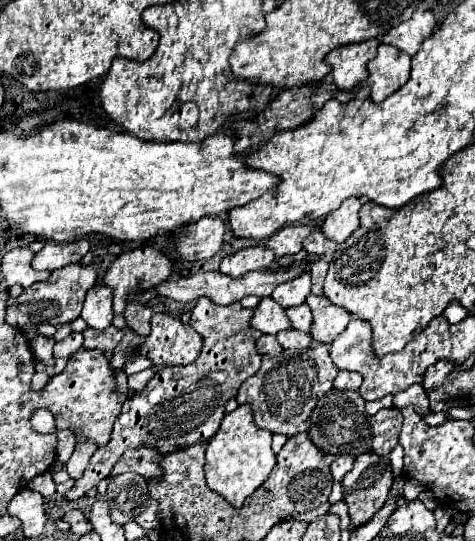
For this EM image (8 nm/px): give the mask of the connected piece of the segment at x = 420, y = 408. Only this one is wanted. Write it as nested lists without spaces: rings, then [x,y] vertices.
[[[414,385],[408,387],[406,391],[400,391],[398,395],[394,395],[394,407],[402,409],[402,407],[414,407],[414,411],[418,415],[428,415],[430,407],[428,407],[428,395],[424,391],[422,385]]]

